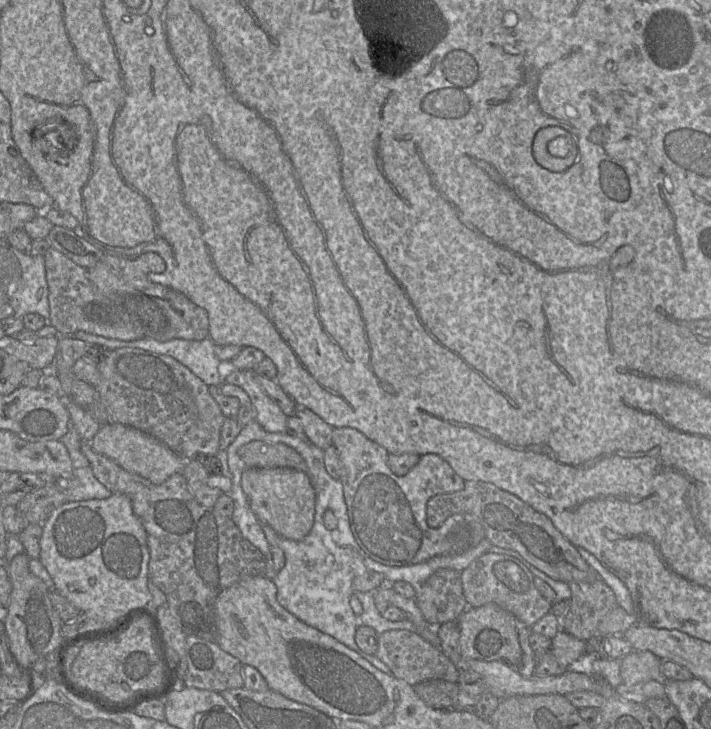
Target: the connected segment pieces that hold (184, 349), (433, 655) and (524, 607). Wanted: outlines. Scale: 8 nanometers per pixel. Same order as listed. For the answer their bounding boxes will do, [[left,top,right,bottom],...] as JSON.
[[104,337,220,386],[376,630,458,685],[461,553,552,627]]

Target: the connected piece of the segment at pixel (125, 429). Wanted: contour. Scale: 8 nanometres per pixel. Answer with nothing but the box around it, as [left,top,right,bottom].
[90,424,186,485]

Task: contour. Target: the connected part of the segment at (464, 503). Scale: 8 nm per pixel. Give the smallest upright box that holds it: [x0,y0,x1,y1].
[426,481,601,583]

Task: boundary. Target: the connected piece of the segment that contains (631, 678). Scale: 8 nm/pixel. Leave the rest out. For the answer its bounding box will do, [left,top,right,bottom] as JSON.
[621,651,664,685]

